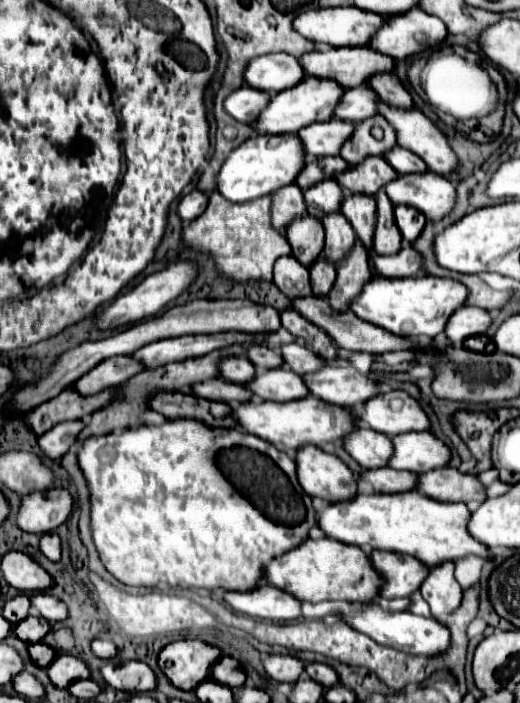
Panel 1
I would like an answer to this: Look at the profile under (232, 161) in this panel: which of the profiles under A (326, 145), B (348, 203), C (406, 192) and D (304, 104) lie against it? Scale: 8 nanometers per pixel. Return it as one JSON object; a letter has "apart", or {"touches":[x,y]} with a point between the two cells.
{"A":{"touches":[301,145]},"B":"apart","C":"apart","D":{"touches":[275,133]}}

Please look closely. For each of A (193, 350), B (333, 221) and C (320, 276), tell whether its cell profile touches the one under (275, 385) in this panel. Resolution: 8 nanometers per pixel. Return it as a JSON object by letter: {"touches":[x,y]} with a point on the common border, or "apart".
{"A":"apart","B":"apart","C":"apart"}

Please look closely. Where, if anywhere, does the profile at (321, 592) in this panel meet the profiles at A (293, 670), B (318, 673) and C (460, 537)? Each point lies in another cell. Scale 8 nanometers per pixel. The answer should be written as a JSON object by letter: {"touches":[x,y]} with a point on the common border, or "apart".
{"A":"apart","B":"apart","C":{"touches":[347,543]}}

